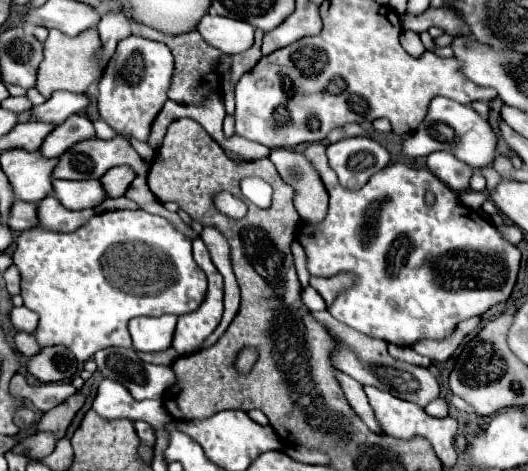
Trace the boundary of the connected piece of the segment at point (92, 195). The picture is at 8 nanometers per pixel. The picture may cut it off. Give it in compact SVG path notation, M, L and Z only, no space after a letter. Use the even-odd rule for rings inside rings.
M54 180L54 196L70 210L96 208L108 198L100 180Z

